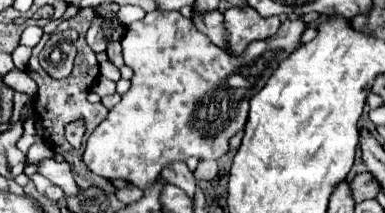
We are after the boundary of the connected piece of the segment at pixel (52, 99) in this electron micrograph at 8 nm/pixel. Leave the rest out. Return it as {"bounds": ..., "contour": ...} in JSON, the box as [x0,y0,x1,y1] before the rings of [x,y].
{"bounds":[26,24,116,192],"contour":[[[82,24],[82,30],[80,30],[80,38],[78,38],[78,42],[76,42],[76,48],[78,48],[78,54],[76,54],[76,60],[74,60],[74,70],[72,70],[72,74],[70,74],[68,78],[64,78],[64,80],[52,78],[52,76],[38,64],[38,48],[34,48],[34,54],[32,54],[32,58],[30,58],[30,62],[28,62],[28,68],[26,68],[26,72],[28,72],[28,74],[36,80],[36,84],[38,84],[38,94],[36,94],[34,110],[36,110],[36,116],[42,118],[42,124],[44,124],[44,140],[54,148],[56,154],[62,154],[64,160],[72,164],[72,168],[74,168],[74,178],[78,180],[78,186],[80,186],[82,190],[96,186],[96,188],[102,188],[102,190],[106,190],[106,192],[116,192],[116,186],[114,186],[110,180],[106,180],[106,178],[102,178],[102,176],[90,172],[90,168],[84,166],[84,162],[82,162],[82,152],[84,152],[84,148],[74,150],[74,148],[64,140],[64,124],[68,122],[68,116],[104,118],[104,116],[108,114],[108,108],[106,108],[104,104],[90,104],[90,102],[86,100],[86,94],[90,92],[92,82],[94,82],[94,80],[98,78],[98,74],[100,74],[96,54],[94,54],[94,52],[90,50],[90,46],[86,44],[86,24]]]}

